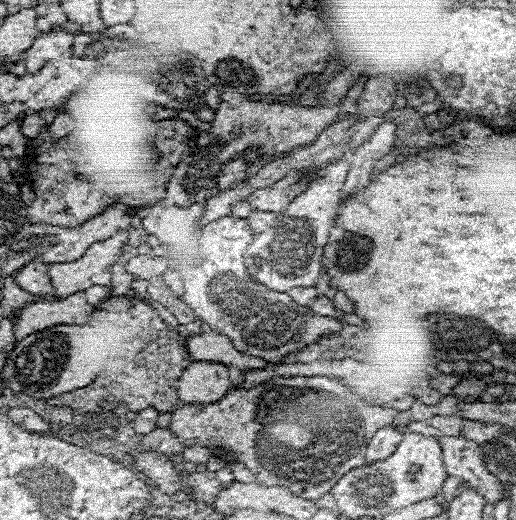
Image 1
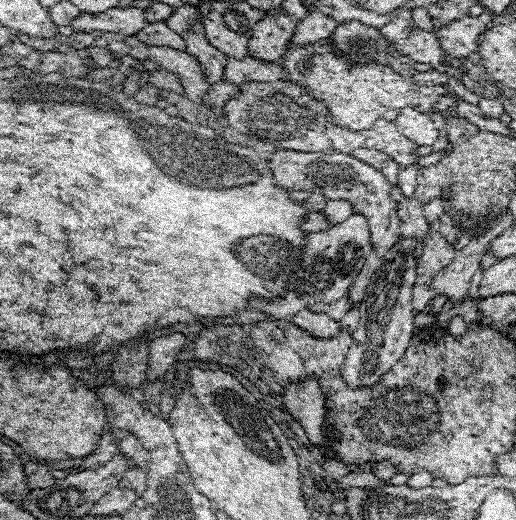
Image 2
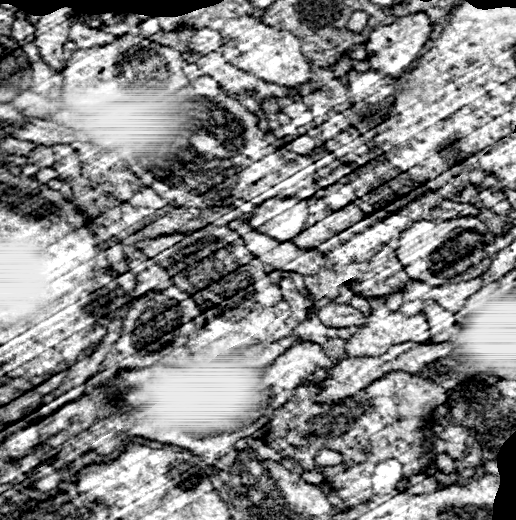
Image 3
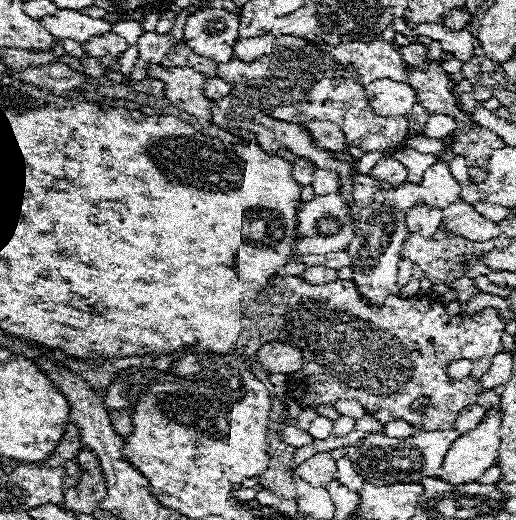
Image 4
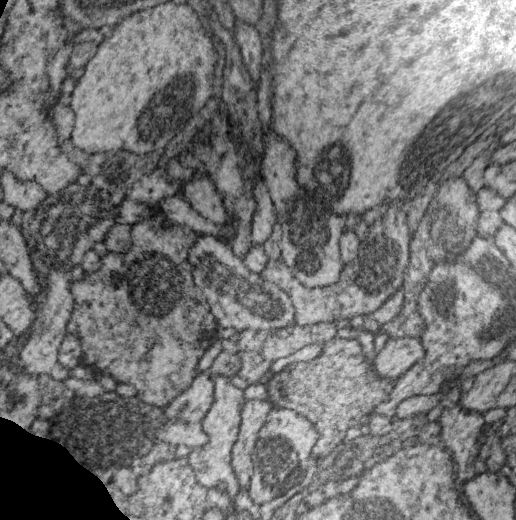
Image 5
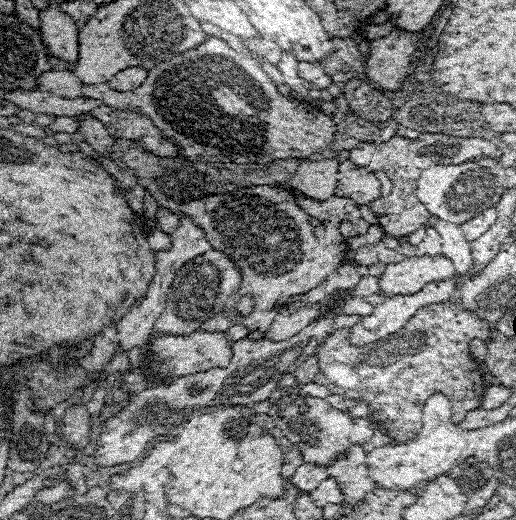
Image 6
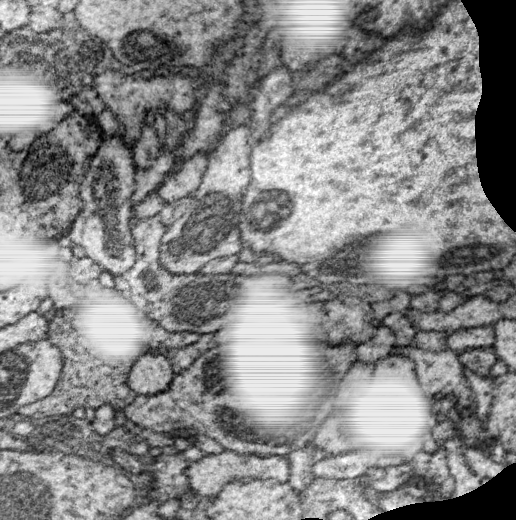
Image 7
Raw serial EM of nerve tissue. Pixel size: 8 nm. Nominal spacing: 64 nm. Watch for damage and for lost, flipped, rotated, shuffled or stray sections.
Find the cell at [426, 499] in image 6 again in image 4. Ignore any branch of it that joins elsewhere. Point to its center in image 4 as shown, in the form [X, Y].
[475, 453]

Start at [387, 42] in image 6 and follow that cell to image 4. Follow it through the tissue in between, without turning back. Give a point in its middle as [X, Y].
[459, 18]

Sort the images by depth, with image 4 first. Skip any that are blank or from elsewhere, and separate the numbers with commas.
4, 2, 5, 7, 1, 3, 6

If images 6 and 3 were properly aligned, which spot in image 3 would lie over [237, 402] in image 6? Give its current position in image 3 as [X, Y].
[193, 448]

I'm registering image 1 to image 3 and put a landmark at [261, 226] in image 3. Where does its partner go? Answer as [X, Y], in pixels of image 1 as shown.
[217, 367]

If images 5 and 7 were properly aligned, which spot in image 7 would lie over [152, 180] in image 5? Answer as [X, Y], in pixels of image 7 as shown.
[113, 84]

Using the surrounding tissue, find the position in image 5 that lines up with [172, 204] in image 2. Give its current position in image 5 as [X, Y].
[413, 105]

